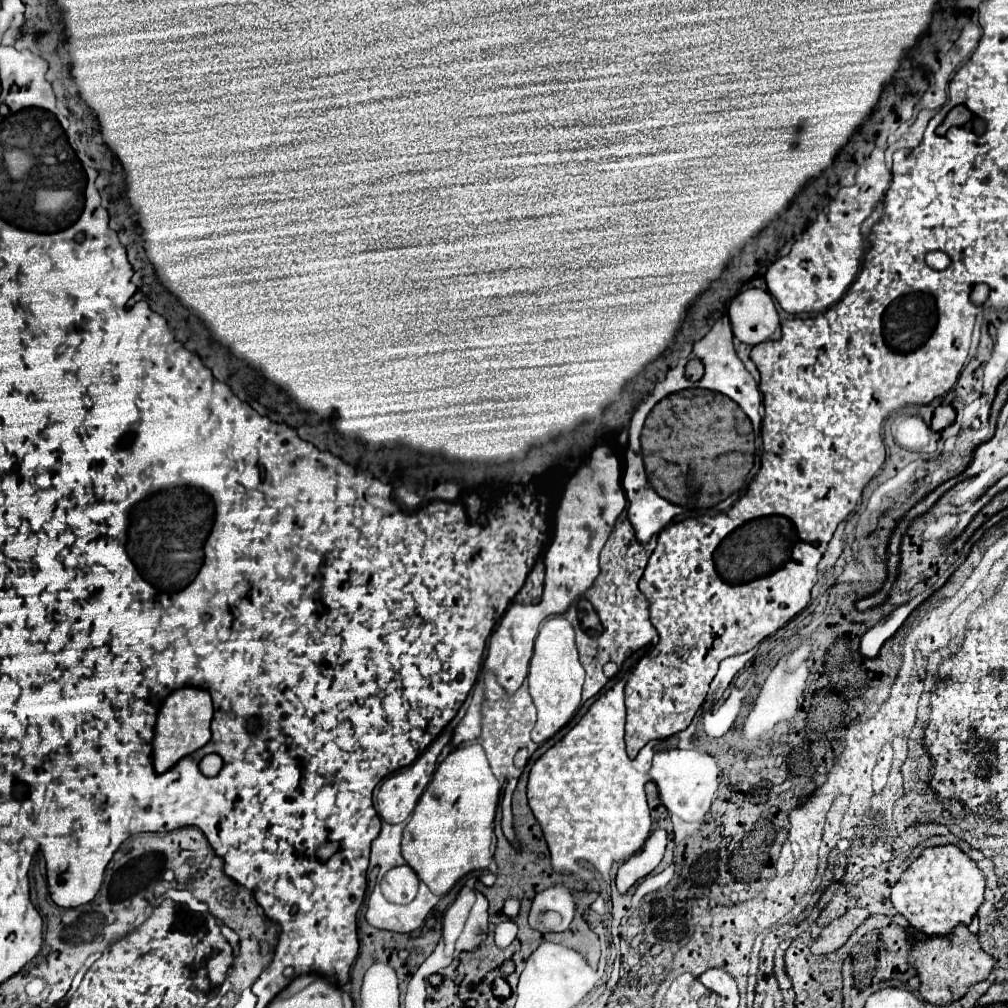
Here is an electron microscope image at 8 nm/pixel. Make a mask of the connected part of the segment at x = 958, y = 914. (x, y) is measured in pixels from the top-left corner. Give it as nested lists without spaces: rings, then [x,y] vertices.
[[[944,845],[944,847],[928,847],[922,851],[922,855],[902,873],[898,883],[892,887],[890,895],[896,911],[908,919],[908,923],[926,933],[926,935],[946,935],[956,925],[964,923],[970,925],[972,917],[976,915],[980,903],[984,901],[984,875],[976,867],[976,863],[966,857],[956,845]]]

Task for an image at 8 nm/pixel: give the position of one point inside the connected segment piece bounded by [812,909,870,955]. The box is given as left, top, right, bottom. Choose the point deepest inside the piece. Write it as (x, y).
(836, 934)

